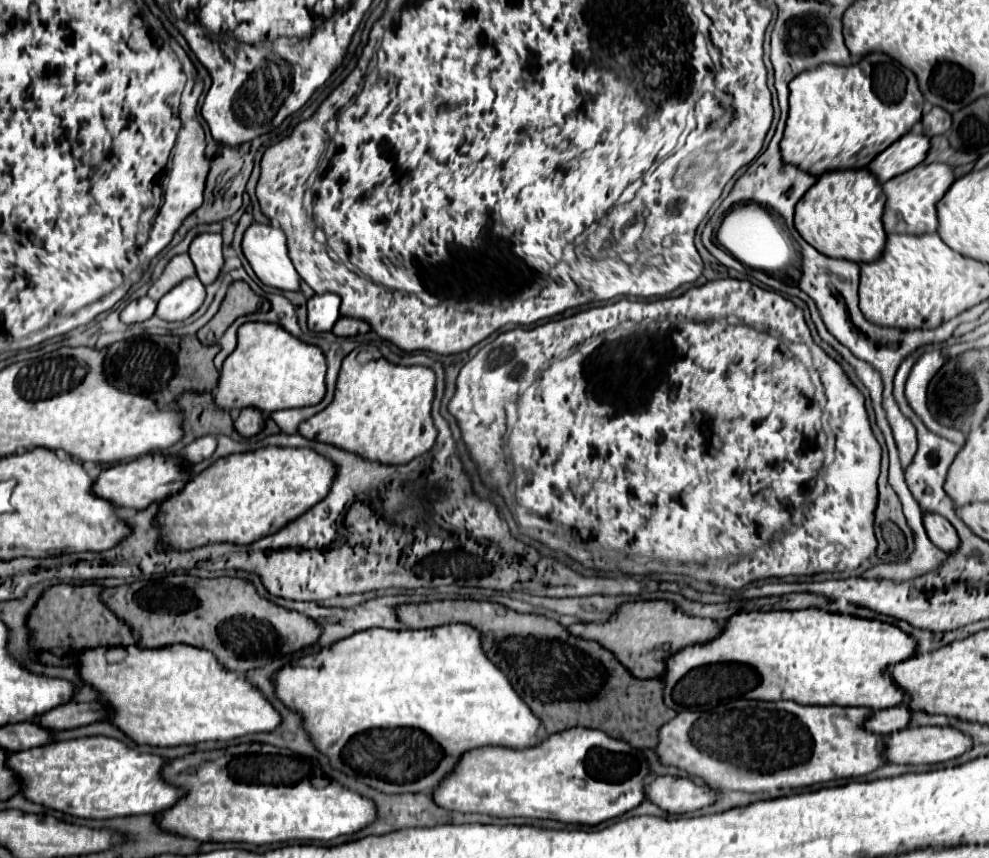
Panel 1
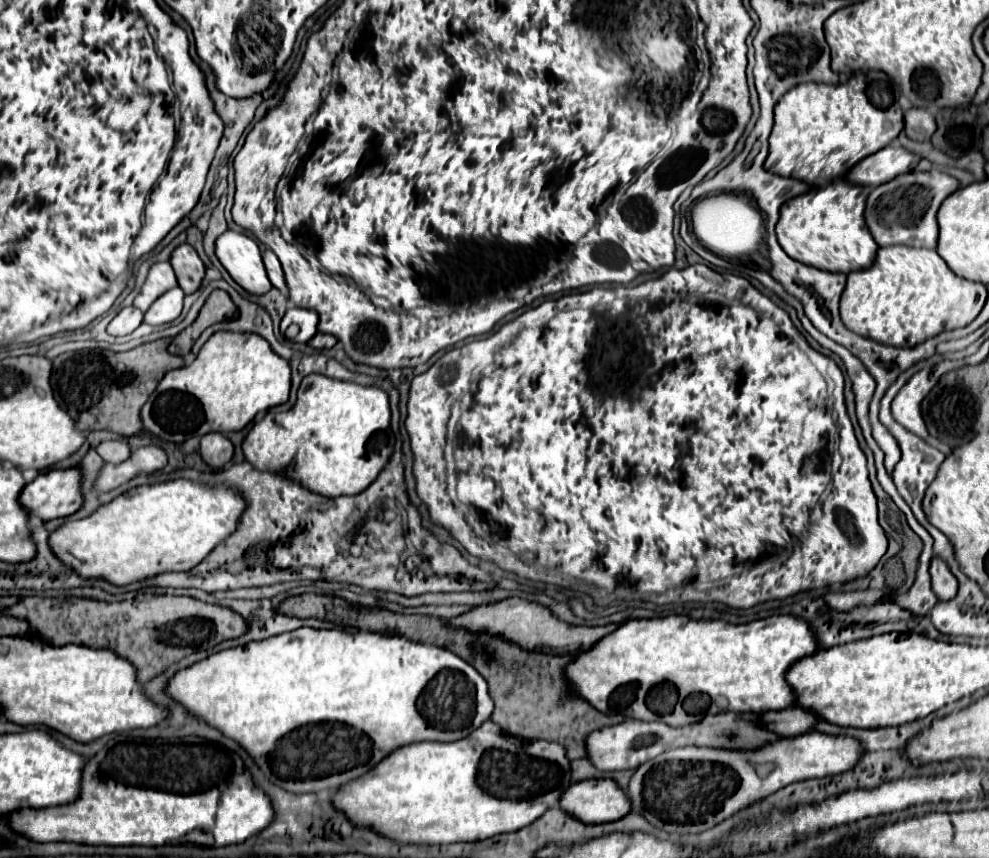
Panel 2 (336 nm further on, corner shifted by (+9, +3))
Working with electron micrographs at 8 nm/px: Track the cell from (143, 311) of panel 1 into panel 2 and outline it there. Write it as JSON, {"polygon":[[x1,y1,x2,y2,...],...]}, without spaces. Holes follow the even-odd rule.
{"polygon":[[127,306,123,308,107,326,107,332,113,336,127,336,131,334,139,324,143,322,143,312,135,306]]}

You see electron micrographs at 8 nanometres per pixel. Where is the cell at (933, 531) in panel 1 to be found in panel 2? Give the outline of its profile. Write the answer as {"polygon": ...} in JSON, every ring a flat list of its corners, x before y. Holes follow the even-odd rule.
{"polygon":[[935,556,931,560,931,580,933,580,933,592,939,600,951,600,957,594,957,578,949,570,949,564]]}

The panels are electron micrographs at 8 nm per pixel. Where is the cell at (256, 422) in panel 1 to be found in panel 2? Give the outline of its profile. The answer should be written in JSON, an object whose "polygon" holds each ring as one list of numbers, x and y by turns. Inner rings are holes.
{"polygon":[[211,432,211,434,205,434,201,440,201,454,207,464,211,464,213,468,219,468,231,460,233,444,221,432]]}

